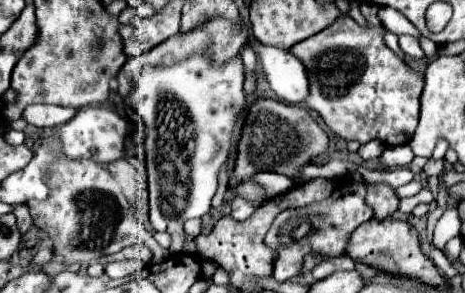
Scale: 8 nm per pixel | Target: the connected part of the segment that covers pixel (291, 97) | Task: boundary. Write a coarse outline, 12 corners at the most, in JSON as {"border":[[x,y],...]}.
{"border":[[249,46],[279,100],[301,104],[309,84],[305,66],[287,50]]}

